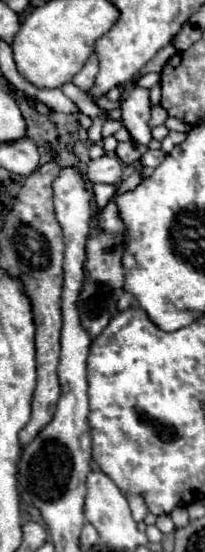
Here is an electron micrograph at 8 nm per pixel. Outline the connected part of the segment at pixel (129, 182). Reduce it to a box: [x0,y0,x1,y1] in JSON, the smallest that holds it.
[115,171,143,195]

